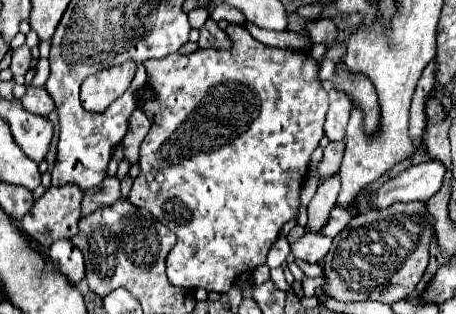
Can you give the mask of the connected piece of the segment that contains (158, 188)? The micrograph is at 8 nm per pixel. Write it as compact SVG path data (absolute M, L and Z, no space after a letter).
M230 24L226 28L228 38L232 40L232 50L196 50L188 56L182 54L170 54L160 60L146 60L144 68L148 74L148 86L156 92L156 98L152 98L152 126L144 142L140 144L140 174L132 184L130 200L136 208L146 208L156 220L160 220L170 232L176 234L176 244L166 256L166 274L168 282L178 288L204 288L206 292L228 292L234 284L234 280L240 274L252 274L258 266L266 262L266 254L270 246L276 242L280 228L298 214L298 196L300 186L304 182L310 154L318 146L320 138L324 136L324 118L328 110L328 94L324 92L322 84L318 82L318 62L304 54L302 50L282 50L282 48L270 48L260 44L250 36L250 32L244 26Z

